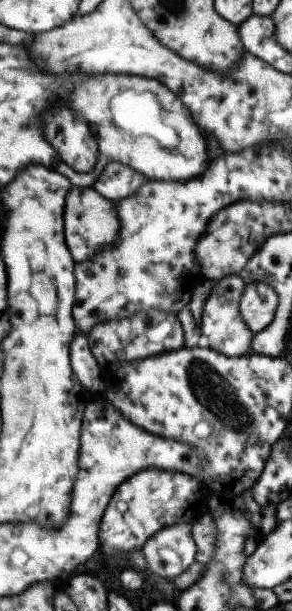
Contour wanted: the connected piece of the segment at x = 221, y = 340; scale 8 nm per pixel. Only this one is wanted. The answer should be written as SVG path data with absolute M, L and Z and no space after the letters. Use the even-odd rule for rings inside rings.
M237 275L213 281L215 286L211 289L207 301L203 303L199 321L200 333L205 335L209 344L207 348L219 352L225 357L252 355L250 344L253 333L243 323L238 308L239 298L245 287L243 281Z

